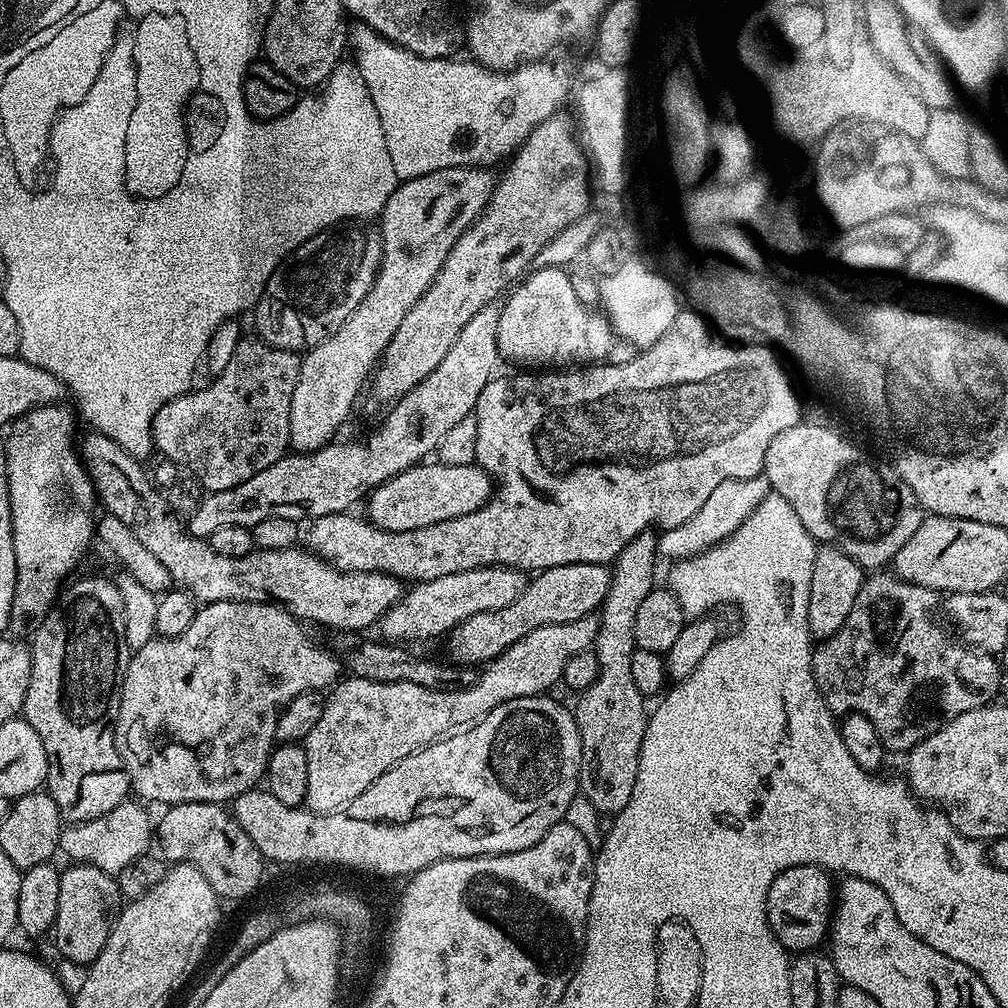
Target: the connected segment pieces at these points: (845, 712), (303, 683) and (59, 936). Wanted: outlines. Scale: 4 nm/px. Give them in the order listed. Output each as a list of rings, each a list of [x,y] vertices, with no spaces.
[[[876,574],[876,576],[865,583],[863,590],[860,592],[860,601],[854,606],[854,610],[850,610],[850,614],[846,618],[846,622],[842,626],[842,630],[835,635],[828,637],[823,641],[812,653],[812,673],[816,679],[818,690],[822,694],[822,698],[826,702],[826,706],[837,717],[843,718],[853,714],[866,716],[870,722],[876,724],[878,734],[884,740],[885,745],[889,749],[892,748],[900,754],[907,753],[909,748],[915,746],[918,742],[922,742],[930,735],[931,732],[937,732],[944,724],[948,724],[954,718],[958,718],[958,714],[966,714],[966,710],[974,710],[975,708],[985,707],[986,702],[992,702],[996,696],[996,691],[1000,688],[1000,668],[996,665],[997,657],[992,654],[979,654],[972,650],[969,656],[963,656],[962,653],[956,652],[952,656],[952,668],[944,661],[944,656],[940,652],[944,652],[948,648],[948,640],[944,636],[936,633],[936,624],[932,621],[932,607],[935,606],[937,597],[929,592],[926,588],[919,588],[916,584],[906,584],[899,578],[893,578],[891,575],[880,576],[884,574]]]
[[[233,600],[214,602],[203,605],[190,622],[190,626],[182,630],[182,634],[153,638],[146,642],[146,646],[135,649],[131,653],[132,661],[129,664],[127,661],[123,665],[122,675],[118,680],[118,703],[114,708],[116,749],[124,769],[128,772],[131,791],[141,801],[153,800],[156,804],[164,804],[163,806],[174,804],[224,806],[257,787],[264,780],[264,771],[268,768],[268,756],[272,753],[276,740],[276,717],[280,715],[280,709],[285,708],[295,696],[303,692],[331,689],[342,676],[342,664],[337,653],[331,647],[323,648],[314,637],[304,636],[304,628],[305,625],[287,608],[278,604],[239,604]]]
[[[76,862],[68,867],[72,868],[65,867],[60,873],[58,914],[54,925],[56,948],[63,959],[87,966],[94,963],[98,954],[102,954],[102,946],[106,946],[110,927],[108,911],[117,907],[116,900],[121,899],[121,894],[116,889],[115,879],[93,864]]]

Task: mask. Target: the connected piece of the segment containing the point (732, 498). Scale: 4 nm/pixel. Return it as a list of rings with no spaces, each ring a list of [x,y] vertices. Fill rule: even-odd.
[[[757,478],[754,480],[727,480],[722,482],[706,498],[698,513],[690,518],[689,522],[683,523],[680,527],[665,529],[657,539],[657,553],[670,562],[688,559],[700,555],[707,548],[730,536],[757,508],[762,501],[770,494],[767,480]]]

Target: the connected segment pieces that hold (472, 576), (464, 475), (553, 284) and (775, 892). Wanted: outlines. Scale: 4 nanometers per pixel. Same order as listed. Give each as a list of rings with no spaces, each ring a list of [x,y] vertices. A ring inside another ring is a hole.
[[[479,568],[446,574],[425,584],[418,584],[401,595],[400,601],[381,614],[378,621],[379,639],[384,642],[428,640],[431,636],[443,637],[458,627],[466,618],[483,612],[502,610],[510,606],[528,586],[529,577],[515,568]]]
[[[421,462],[398,473],[373,489],[367,497],[367,519],[387,532],[405,532],[434,526],[450,518],[474,514],[494,495],[494,480],[475,463],[450,466],[439,462]]]
[[[563,267],[529,271],[507,293],[498,308],[497,326],[497,350],[504,360],[525,364],[528,370],[564,370],[571,360],[600,362],[607,357],[604,355],[612,348],[614,333],[603,315],[591,316],[591,311],[575,298],[566,273]]]
[[[803,864],[782,870],[778,878],[770,886],[768,895],[768,918],[767,923],[772,927],[772,933],[780,939],[781,944],[792,954],[807,954],[819,949],[820,943],[825,943],[830,932],[830,917],[834,911],[834,880],[823,867],[814,864]]]

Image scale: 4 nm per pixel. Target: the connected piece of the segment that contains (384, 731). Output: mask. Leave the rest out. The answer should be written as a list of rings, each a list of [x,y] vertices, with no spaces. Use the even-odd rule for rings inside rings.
[[[595,615],[583,616],[574,622],[538,626],[538,630],[530,630],[530,634],[511,644],[502,655],[491,661],[477,675],[476,683],[469,688],[440,691],[426,689],[425,686],[415,685],[410,681],[384,683],[363,680],[358,676],[341,679],[327,693],[322,714],[318,722],[314,722],[314,730],[310,730],[308,737],[302,741],[306,750],[306,766],[310,770],[310,786],[306,786],[304,799],[307,811],[318,814],[336,812],[354,802],[354,798],[358,798],[362,790],[382,778],[382,774],[393,768],[402,758],[434,742],[444,740],[447,736],[474,730],[474,726],[478,726],[478,722],[482,722],[482,718],[486,718],[490,710],[502,706],[502,702],[547,693],[551,684],[561,683],[566,662],[570,662],[570,658],[574,658],[576,654],[589,651],[595,645],[598,629],[600,622]]]

